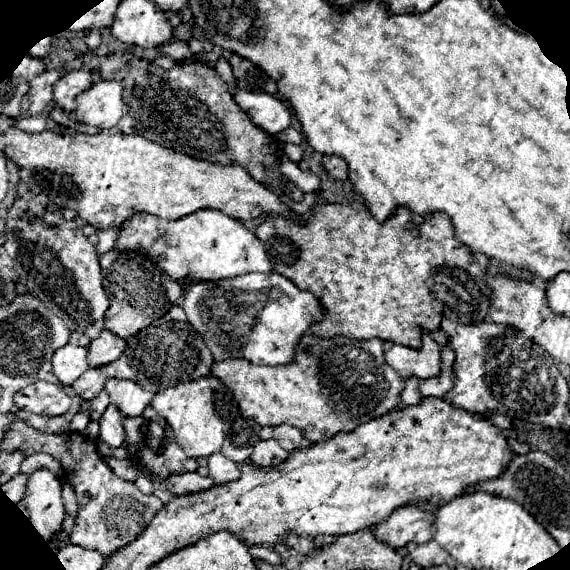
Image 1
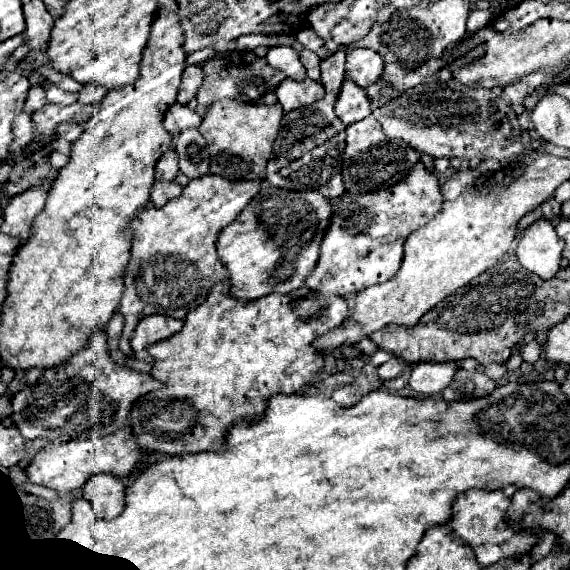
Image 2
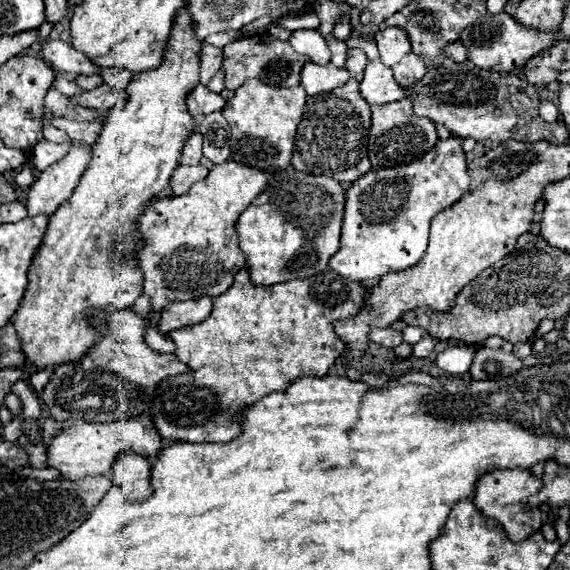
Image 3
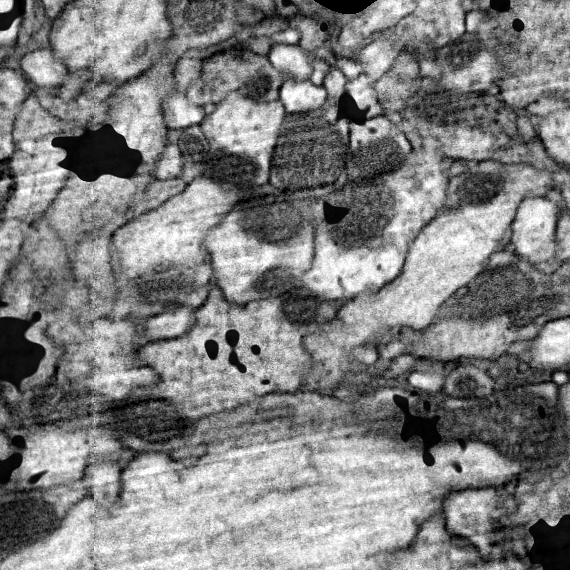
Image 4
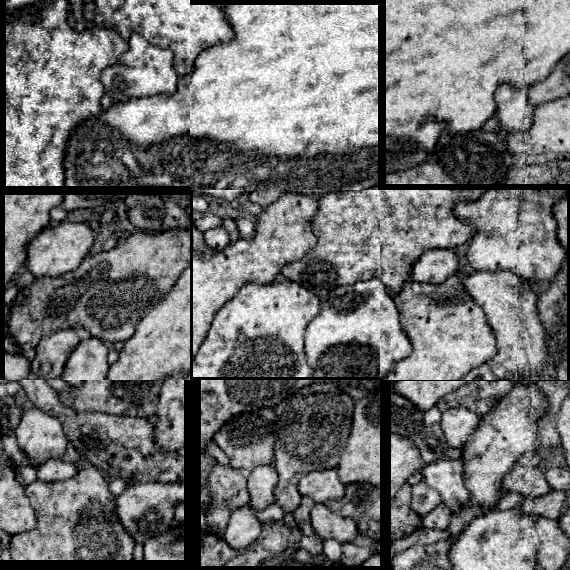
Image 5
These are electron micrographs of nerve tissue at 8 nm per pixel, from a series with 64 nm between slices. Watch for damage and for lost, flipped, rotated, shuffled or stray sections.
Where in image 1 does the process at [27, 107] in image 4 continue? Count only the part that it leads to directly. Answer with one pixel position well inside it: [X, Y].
[302, 544]

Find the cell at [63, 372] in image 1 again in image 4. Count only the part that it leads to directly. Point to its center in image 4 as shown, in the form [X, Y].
[378, 57]

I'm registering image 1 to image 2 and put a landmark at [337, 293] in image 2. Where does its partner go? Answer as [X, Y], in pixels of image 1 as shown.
[259, 239]

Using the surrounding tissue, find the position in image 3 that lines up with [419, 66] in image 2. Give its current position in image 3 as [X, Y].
[441, 48]

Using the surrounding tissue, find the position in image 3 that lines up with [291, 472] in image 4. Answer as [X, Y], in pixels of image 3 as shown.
[319, 456]

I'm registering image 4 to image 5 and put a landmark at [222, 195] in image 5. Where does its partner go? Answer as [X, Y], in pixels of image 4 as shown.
[393, 389]

